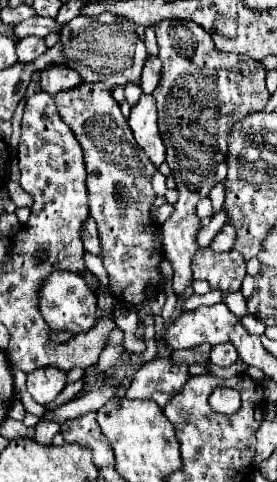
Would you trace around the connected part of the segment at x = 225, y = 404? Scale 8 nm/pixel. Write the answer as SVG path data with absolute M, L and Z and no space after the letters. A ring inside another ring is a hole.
M215 388L215 392L209 398L209 404L211 404L211 408L215 412L235 414L241 408L241 398L239 398L239 392L237 390L231 390L231 388ZM213 398L215 398L215 404L213 404Z

